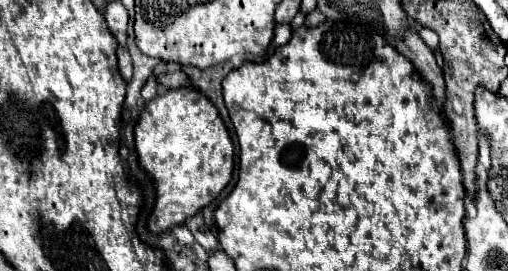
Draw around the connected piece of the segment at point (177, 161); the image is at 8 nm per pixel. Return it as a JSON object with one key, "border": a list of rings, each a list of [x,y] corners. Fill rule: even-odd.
{"border":[[[197,88],[167,90],[145,104],[135,124],[139,164],[157,182],[157,202],[149,230],[161,234],[211,204],[233,176],[235,148],[215,104]]]}

